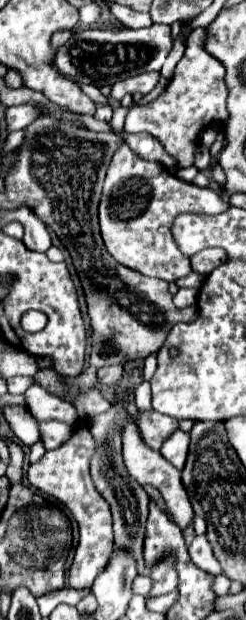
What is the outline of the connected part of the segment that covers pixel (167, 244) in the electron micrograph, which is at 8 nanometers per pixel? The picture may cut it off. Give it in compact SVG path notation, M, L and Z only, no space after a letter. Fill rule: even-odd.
M121 145L109 165L103 199L99 205L101 235L107 251L129 269L163 281L175 281L191 273L191 261L183 255L171 235L171 225L177 215L217 215L227 211L225 203L213 189L199 187L171 175L165 165L141 159L127 145Z

